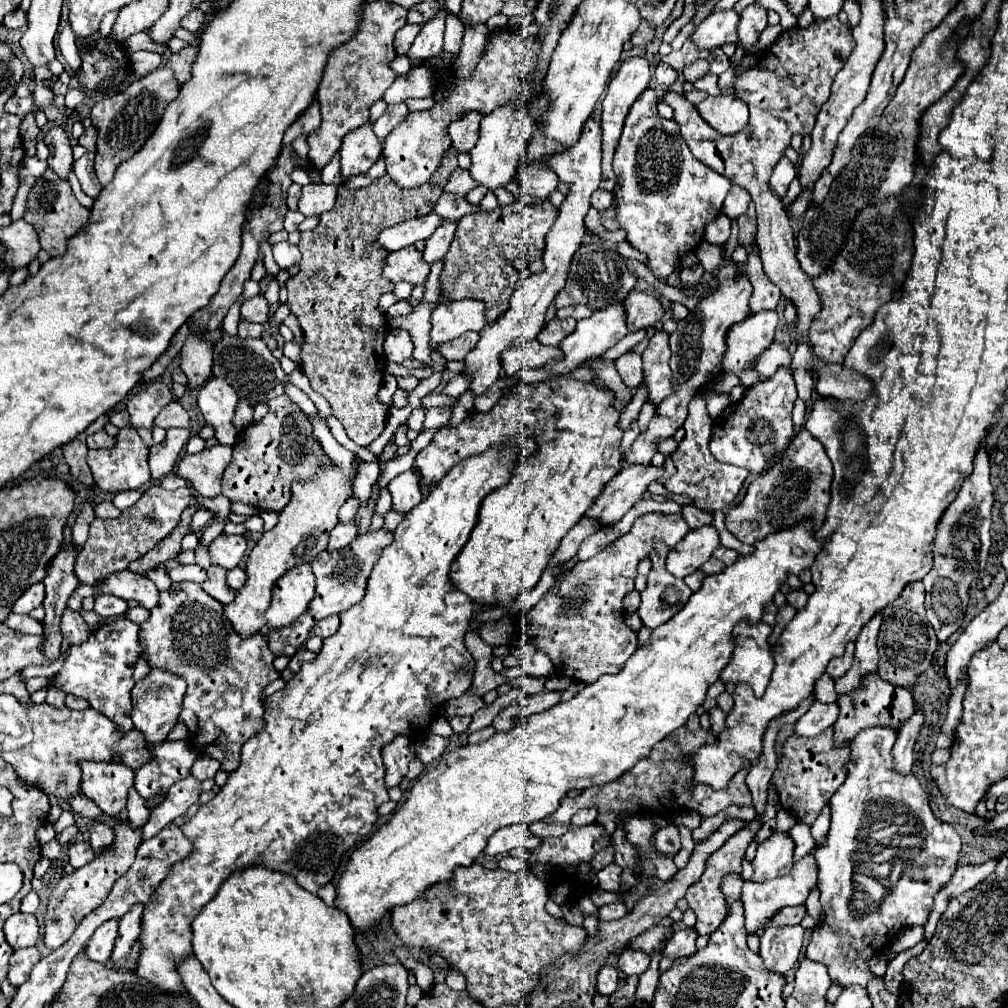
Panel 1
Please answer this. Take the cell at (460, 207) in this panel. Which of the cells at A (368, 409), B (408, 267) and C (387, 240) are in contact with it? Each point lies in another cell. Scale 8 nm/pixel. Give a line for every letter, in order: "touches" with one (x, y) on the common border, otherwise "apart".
A: touches (436, 202)
B: apart
C: touches (438, 216)

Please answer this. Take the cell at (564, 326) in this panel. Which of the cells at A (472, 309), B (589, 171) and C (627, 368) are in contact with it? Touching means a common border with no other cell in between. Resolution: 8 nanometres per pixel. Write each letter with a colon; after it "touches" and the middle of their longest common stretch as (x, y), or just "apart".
A: apart
B: touches (540, 330)
C: apart

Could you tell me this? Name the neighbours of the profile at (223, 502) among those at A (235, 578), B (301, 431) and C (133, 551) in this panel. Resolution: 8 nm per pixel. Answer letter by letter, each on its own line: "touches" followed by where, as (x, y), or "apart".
A: apart
B: touches (227, 497)
C: touches (189, 490)

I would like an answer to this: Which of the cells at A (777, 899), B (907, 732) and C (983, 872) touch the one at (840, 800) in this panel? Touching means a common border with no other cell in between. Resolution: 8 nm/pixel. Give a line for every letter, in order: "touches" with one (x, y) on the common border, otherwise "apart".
A: touches (817, 867)
B: touches (892, 759)
C: touches (937, 894)

